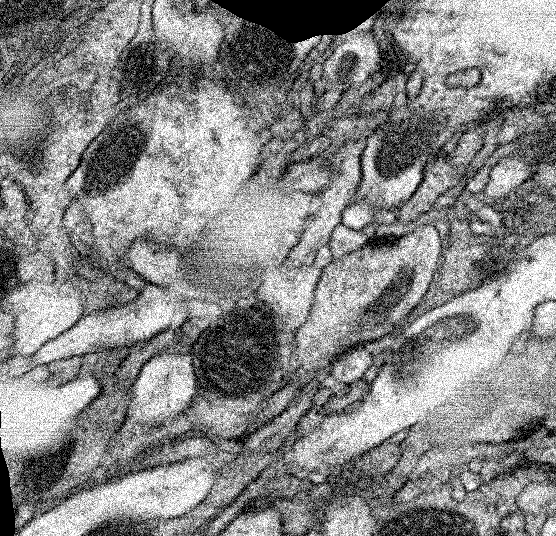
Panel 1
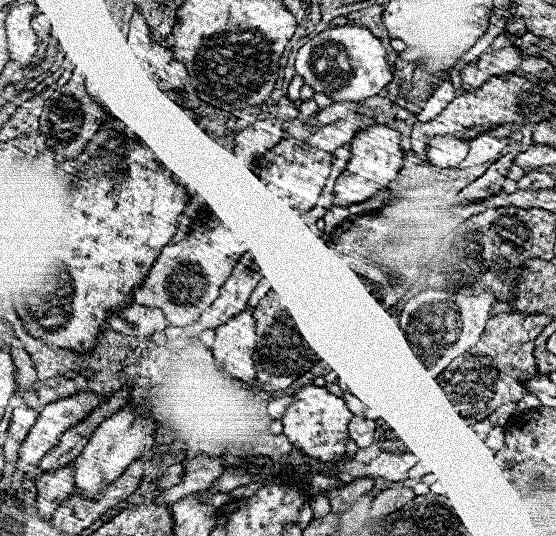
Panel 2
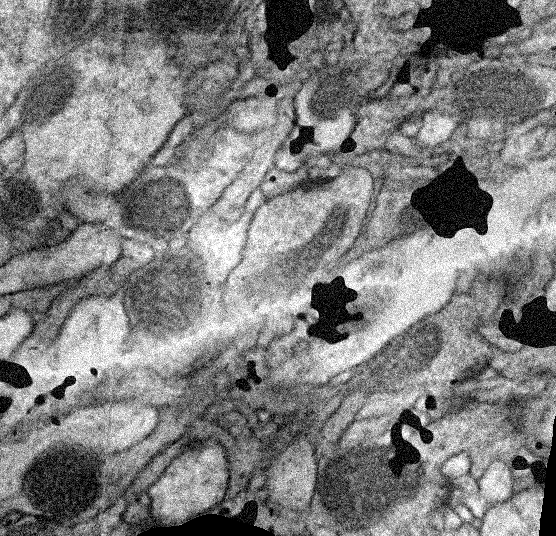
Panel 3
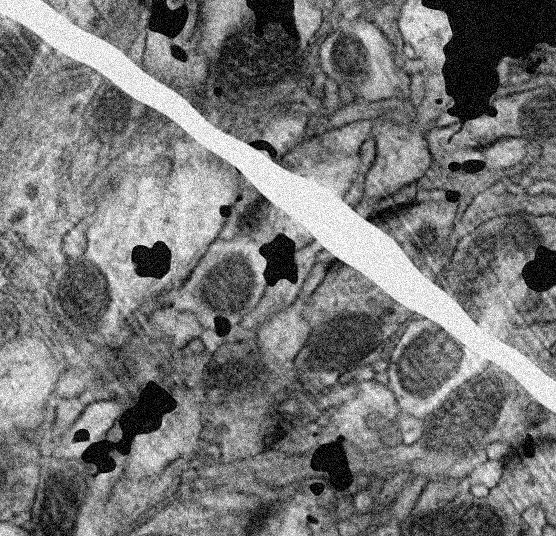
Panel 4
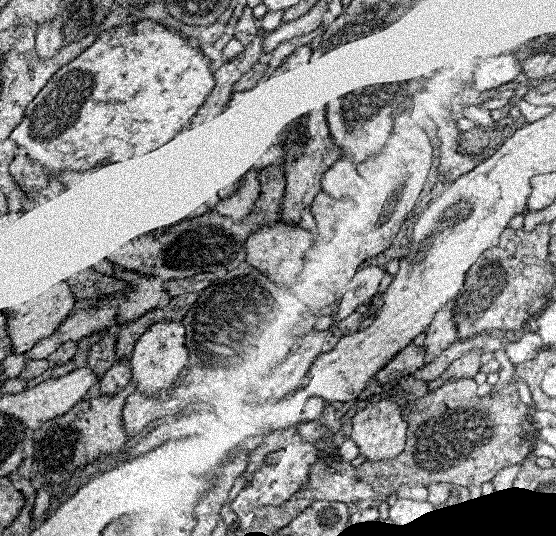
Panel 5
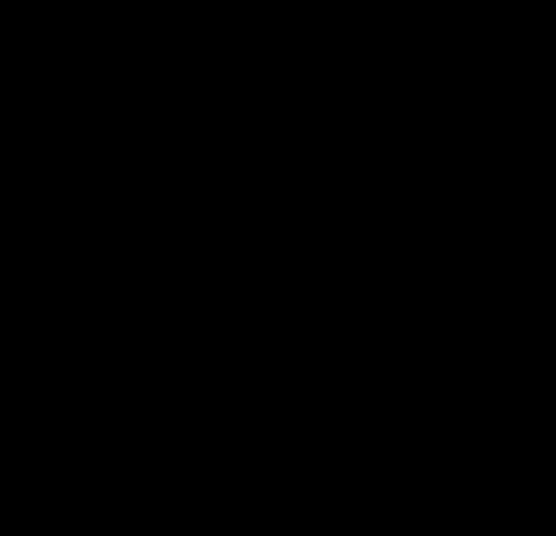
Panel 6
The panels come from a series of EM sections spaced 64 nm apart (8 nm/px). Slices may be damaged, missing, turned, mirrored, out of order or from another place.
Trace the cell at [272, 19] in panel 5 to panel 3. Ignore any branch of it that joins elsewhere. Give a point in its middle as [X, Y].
[260, 53]

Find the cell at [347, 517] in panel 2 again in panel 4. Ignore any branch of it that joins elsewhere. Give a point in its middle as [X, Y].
[405, 503]

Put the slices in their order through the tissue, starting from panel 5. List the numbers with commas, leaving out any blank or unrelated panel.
5, 1, 3, 4, 2

